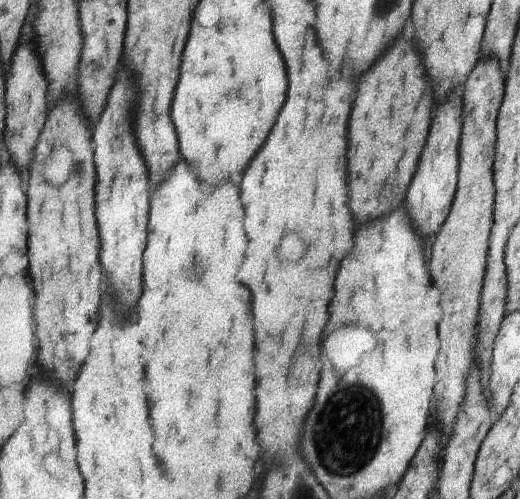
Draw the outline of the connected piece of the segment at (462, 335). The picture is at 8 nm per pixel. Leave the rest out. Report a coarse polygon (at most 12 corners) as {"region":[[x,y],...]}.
{"region":[[503,75],[461,85],[456,195],[432,243],[431,408],[442,451],[464,405],[493,225]]}

